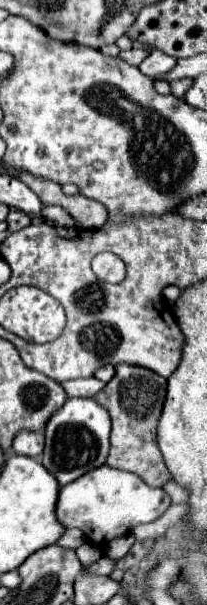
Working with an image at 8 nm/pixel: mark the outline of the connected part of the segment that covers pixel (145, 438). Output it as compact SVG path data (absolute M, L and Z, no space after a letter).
M123 363L123 365L115 367L115 377L93 397L101 407L105 407L109 411L109 417L113 423L111 451L107 457L107 465L111 465L115 469L123 469L123 471L133 471L133 473L141 475L145 479L145 483L151 487L163 487L165 483L173 481L173 477L171 477L171 473L163 461L163 455L157 447L157 421L159 421L159 415L163 411L165 393L167 393L167 381L161 375L157 375L155 371L145 369L145 367Z

